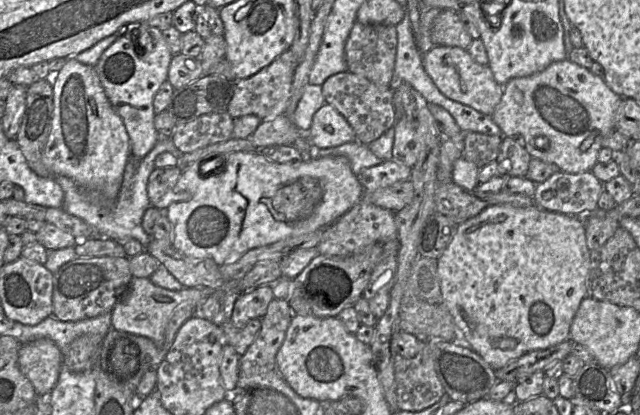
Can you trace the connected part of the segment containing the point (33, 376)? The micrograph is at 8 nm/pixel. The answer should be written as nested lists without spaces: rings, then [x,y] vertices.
[[[40,338],[20,346],[18,365],[38,397],[48,396],[59,378],[62,353],[51,339]]]

